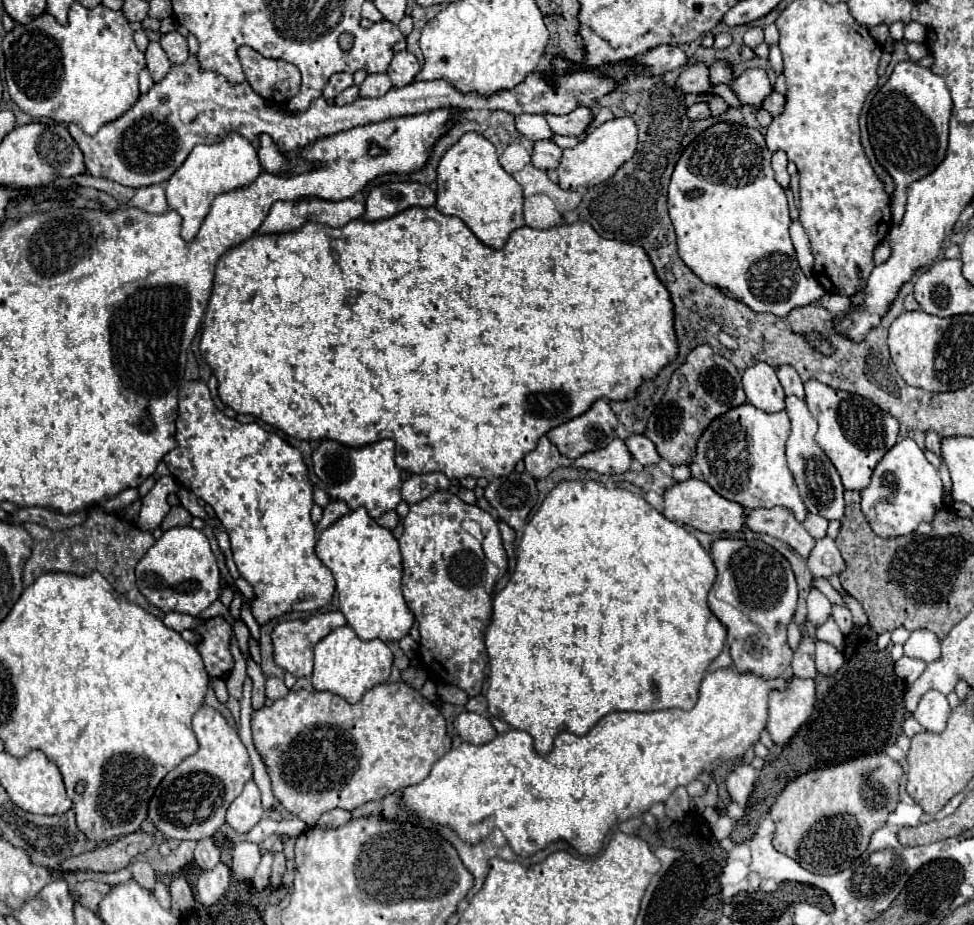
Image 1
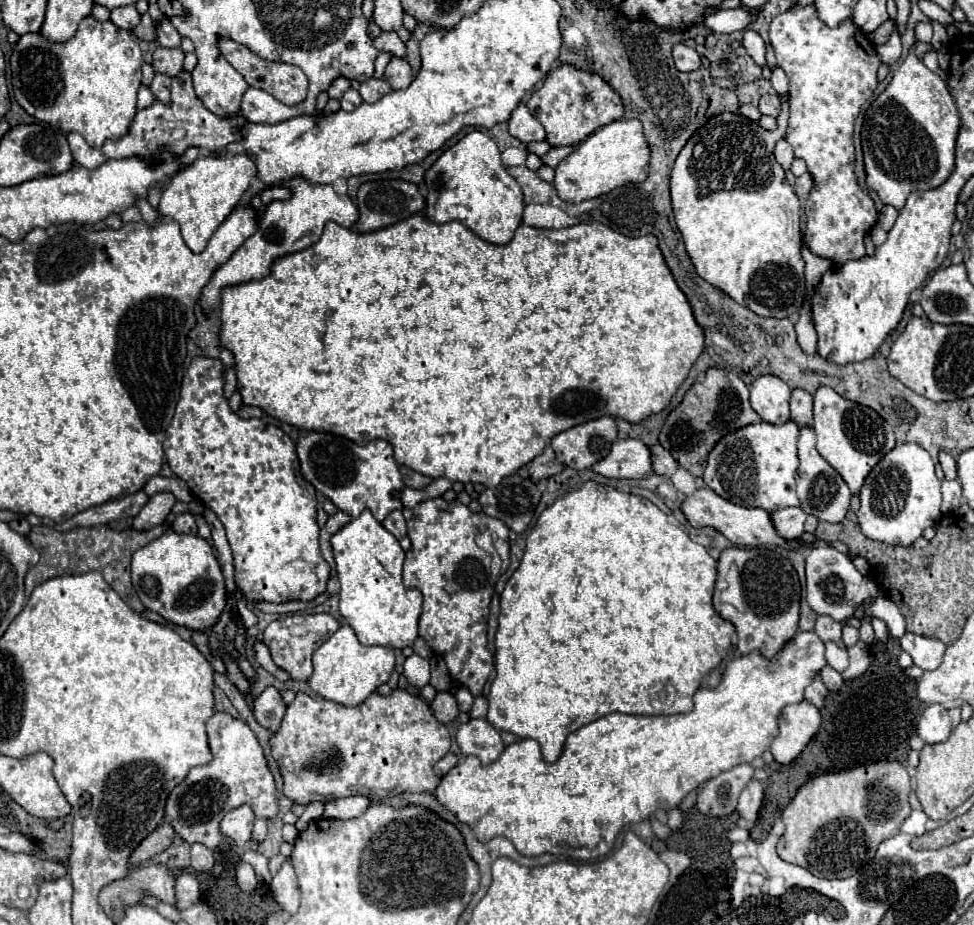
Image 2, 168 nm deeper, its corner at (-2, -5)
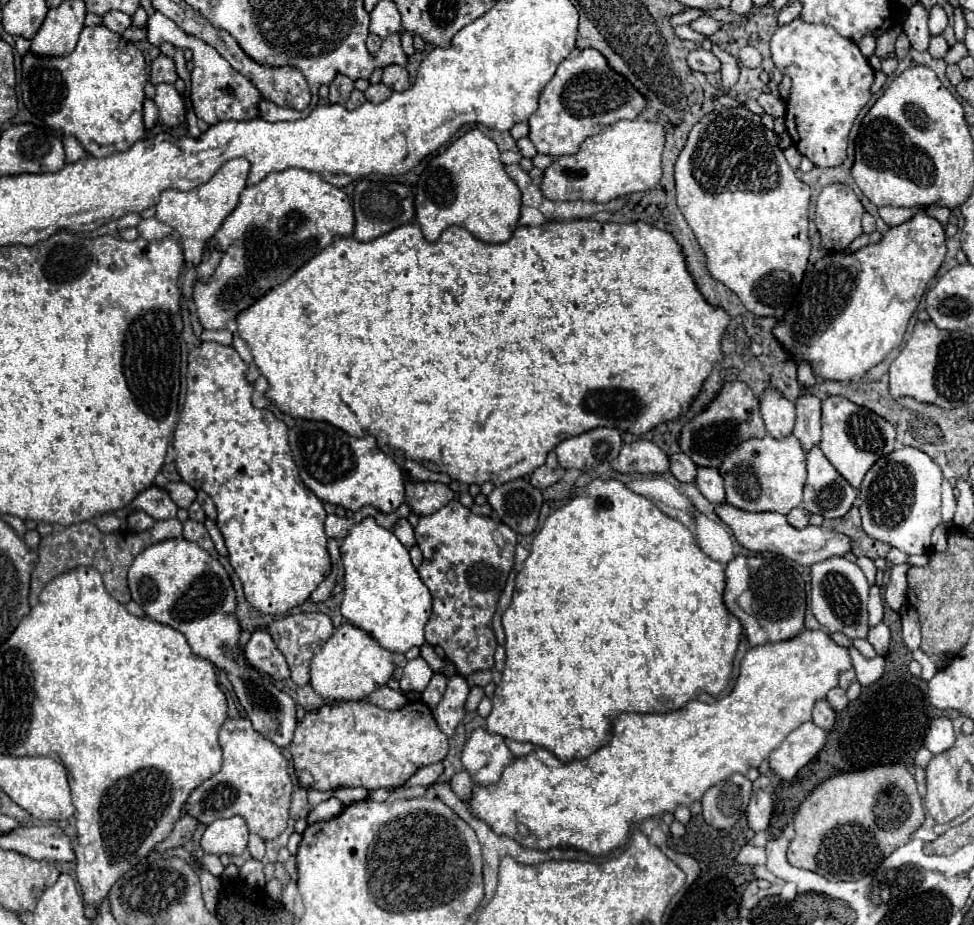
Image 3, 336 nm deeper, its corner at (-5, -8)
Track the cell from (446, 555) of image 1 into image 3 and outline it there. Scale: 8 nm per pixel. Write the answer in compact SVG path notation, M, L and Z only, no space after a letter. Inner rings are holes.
M450 501L442 509L432 515L420 517L418 527L414 529L418 547L424 553L424 561L418 569L420 579L430 589L434 599L434 609L426 625L426 641L430 645L440 645L446 657L454 663L458 675L468 677L476 669L492 669L494 667L494 651L496 651L496 637L492 630L492 617L496 611L496 603L500 599L504 579L508 579L514 567L514 547L516 547L516 533L504 525L502 521L494 521L494 517L478 517L458 501Z

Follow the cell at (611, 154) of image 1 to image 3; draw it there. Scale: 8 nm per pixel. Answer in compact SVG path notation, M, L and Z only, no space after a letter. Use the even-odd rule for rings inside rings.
M642 117L632 121L618 121L606 127L602 133L586 139L576 155L558 157L542 173L542 193L552 201L596 201L608 203L612 199L654 189L662 179L662 151L666 141L666 129L660 123L646 121Z

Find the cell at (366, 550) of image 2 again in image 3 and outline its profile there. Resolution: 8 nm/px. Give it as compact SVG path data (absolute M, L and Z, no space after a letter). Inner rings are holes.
M366 517L350 529L340 553L344 561L342 615L352 625L368 631L388 651L406 653L410 647L422 647L426 643L424 625L432 613L432 597L398 537L380 527L374 517Z

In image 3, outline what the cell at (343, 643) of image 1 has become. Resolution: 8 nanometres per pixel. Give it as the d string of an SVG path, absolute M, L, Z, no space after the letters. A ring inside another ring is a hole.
M352 623L340 625L324 647L310 661L310 685L324 701L360 701L378 687L386 685L396 665L392 653L384 649L370 633Z

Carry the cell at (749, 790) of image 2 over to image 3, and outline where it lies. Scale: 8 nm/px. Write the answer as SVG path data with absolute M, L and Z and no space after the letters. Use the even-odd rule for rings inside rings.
M758 791L752 795L748 805L748 825L752 831L764 831L768 829L770 815L772 815L774 803L772 803L772 791Z

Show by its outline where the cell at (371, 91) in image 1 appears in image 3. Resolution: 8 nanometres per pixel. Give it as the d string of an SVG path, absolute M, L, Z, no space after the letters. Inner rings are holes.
M378 83L378 85L370 85L366 91L364 91L366 99L372 101L372 103L382 103L384 99L388 99L392 95L392 89L386 87L384 83Z

